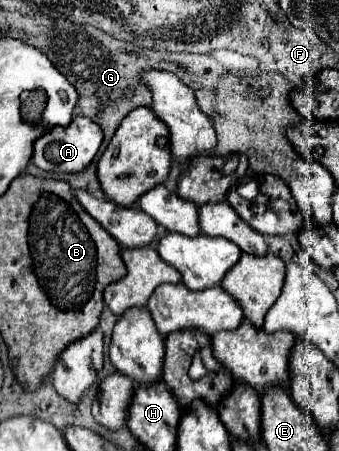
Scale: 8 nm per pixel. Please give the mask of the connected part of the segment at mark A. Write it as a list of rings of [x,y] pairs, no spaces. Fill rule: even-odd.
[[[75,117],[71,121],[71,127],[55,127],[47,135],[35,141],[33,163],[49,173],[81,173],[89,167],[89,163],[97,155],[101,141],[103,141],[103,131],[97,123],[93,123],[87,117]]]

